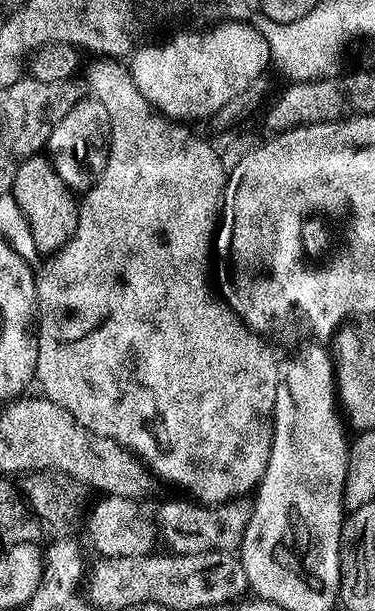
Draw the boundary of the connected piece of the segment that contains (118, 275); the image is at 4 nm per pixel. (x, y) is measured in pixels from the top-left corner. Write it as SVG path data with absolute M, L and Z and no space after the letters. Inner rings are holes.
M106 62L95 63L98 72L93 68L89 70L94 76L85 73L85 83L94 80L94 84L98 84L98 91L93 95L101 99L106 105L106 119L108 121L108 147L106 149L106 165L98 179L94 181L91 188L85 189L84 195L81 197L78 205L78 221L76 222L76 230L72 234L72 238L67 242L59 252L47 255L46 260L42 264L42 269L38 268L36 272L36 343L38 345L38 357L34 363L34 380L36 384L42 387L41 395L47 400L56 402L56 406L60 406L64 410L68 410L68 414L72 414L72 418L76 418L76 422L80 422L80 426L84 426L90 432L94 432L97 436L104 438L112 438L121 448L127 449L134 453L135 456L141 458L157 474L164 480L168 480L174 484L186 484L186 488L195 496L194 500L201 502L203 505L222 504L226 501L241 497L242 492L249 493L251 490L257 489L259 482L262 480L264 470L268 466L268 458L270 457L270 441L274 438L274 403L276 402L276 394L278 393L278 381L280 379L280 360L274 357L274 352L261 337L254 335L248 328L239 321L227 307L222 296L216 291L215 285L210 285L210 247L213 249L216 244L216 229L220 224L220 213L222 211L222 201L226 199L226 181L228 179L228 168L225 166L221 158L217 154L215 145L209 140L201 140L198 136L193 136L179 121L172 120L168 116L163 116L161 112L154 111L138 93L138 87L135 86L134 80L130 77L130 69L125 63L114 62L112 66L108 66ZM242 439L242 448L238 448L237 440Z

